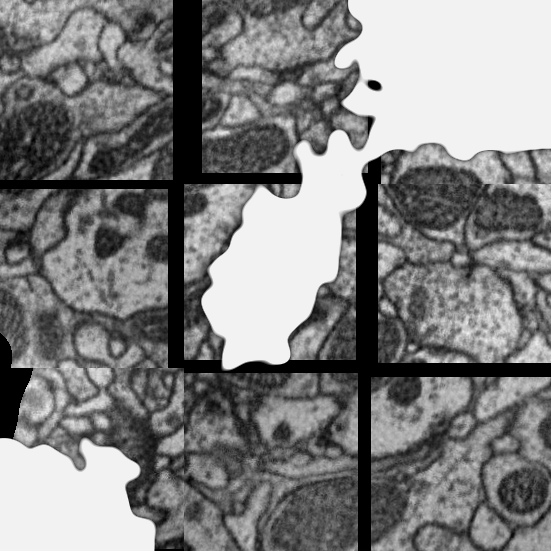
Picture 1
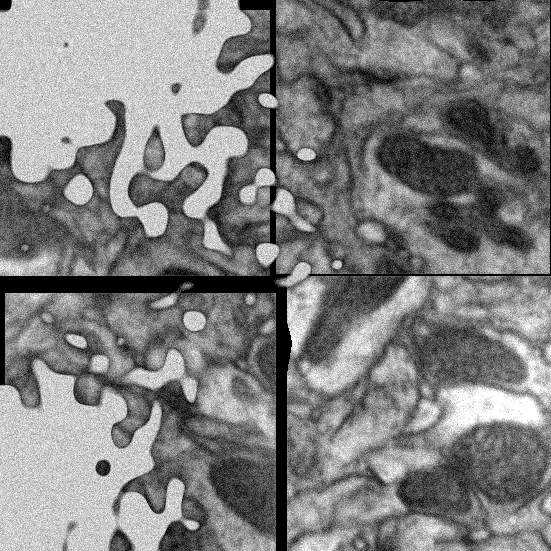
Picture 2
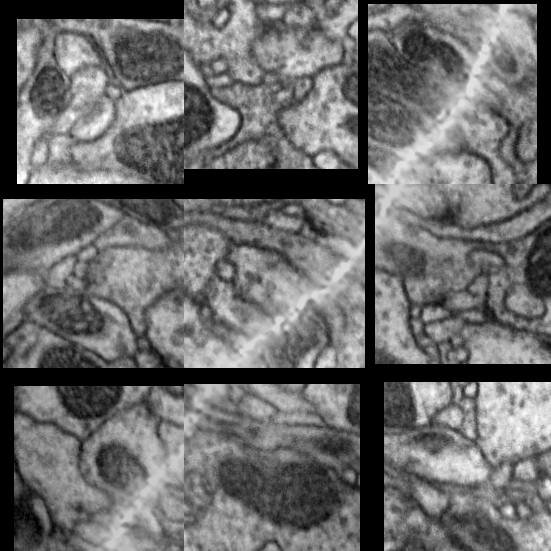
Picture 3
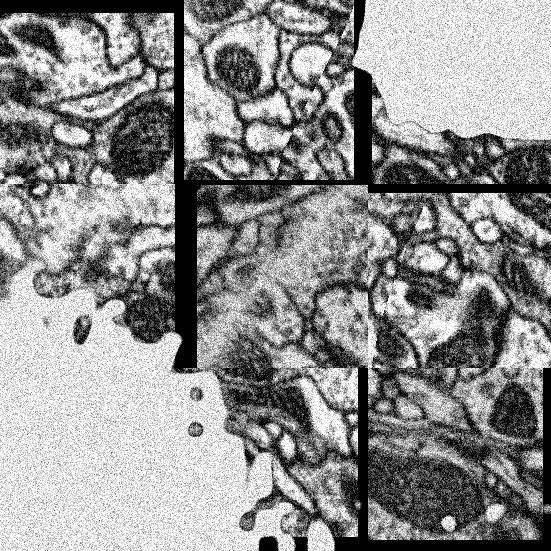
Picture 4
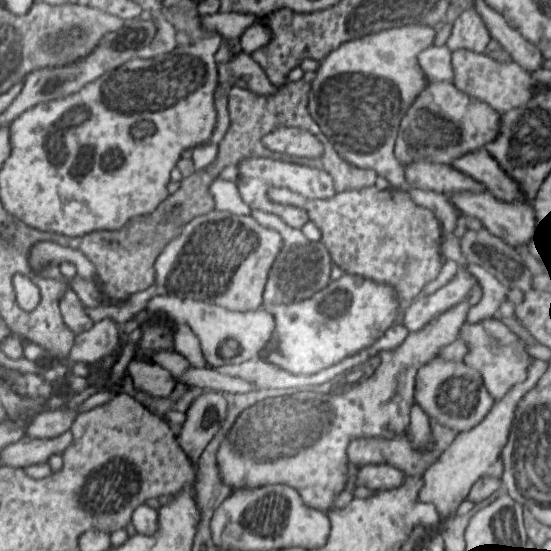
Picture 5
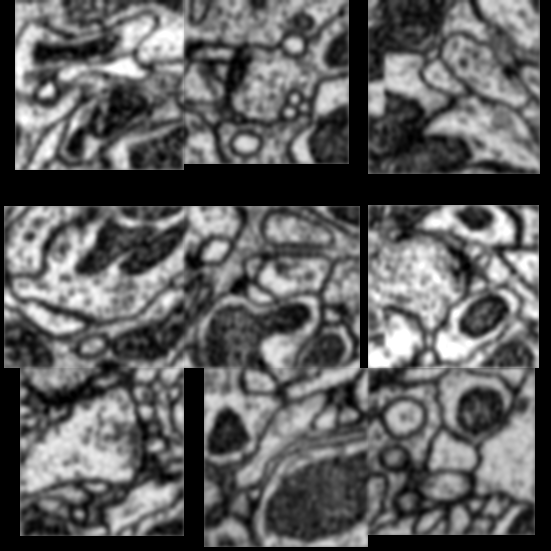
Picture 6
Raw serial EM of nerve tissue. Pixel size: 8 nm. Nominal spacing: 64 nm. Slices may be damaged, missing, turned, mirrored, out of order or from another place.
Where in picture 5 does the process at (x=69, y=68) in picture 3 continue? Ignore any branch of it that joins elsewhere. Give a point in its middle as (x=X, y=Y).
(x=469, y=33)

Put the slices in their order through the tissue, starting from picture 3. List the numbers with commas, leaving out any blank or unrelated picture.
3, 4, 6, 2, 1, 5

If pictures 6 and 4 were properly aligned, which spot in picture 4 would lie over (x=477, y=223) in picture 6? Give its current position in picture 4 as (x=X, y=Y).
(x=267, y=194)

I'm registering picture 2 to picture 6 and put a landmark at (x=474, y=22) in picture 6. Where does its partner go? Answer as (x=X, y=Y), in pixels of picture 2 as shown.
(x=382, y=364)

